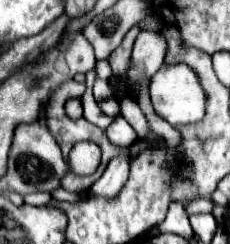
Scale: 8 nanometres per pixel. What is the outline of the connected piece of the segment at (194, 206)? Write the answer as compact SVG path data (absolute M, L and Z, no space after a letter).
M200 198L200 200L188 202L184 208L186 208L186 214L190 216L190 214L200 214L200 212L212 212L212 206L214 206L214 202Z

